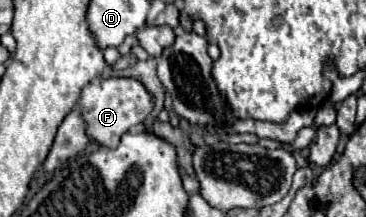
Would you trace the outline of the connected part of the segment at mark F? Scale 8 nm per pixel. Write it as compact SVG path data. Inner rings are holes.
M107 78L91 82L83 86L79 96L79 112L85 120L85 132L89 140L107 148L117 148L121 134L125 134L131 126L141 124L149 116L151 108L153 96L135 78Z

